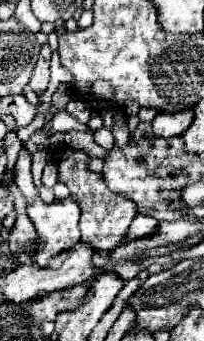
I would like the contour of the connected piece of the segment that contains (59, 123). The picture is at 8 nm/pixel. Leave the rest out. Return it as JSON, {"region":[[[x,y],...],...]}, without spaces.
{"region":[[[60,111],[60,113],[54,117],[52,125],[50,125],[50,133],[52,133],[52,135],[54,135],[54,133],[68,133],[70,129],[76,129],[76,131],[90,131],[88,125],[82,125],[76,117],[68,115],[66,111]]]}

